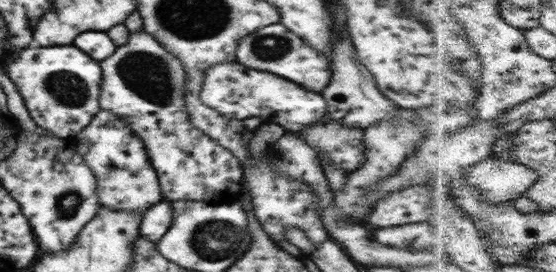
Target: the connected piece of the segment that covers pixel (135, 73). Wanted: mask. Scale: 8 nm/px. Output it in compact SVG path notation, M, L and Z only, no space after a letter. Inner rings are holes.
M132 32L127 40L127 43L120 48L116 48L116 52L111 54L106 60L100 62L102 64L102 84L100 88L99 107L101 110L107 110L113 112L118 118L121 118L127 126L129 126L144 143L147 150L150 162L154 167L154 170L158 172L159 185L163 194L163 198L166 201L174 200L195 200L204 201L206 203L214 204L230 204L238 202L241 196L244 194L242 190L242 182L244 180L243 168L239 158L230 152L227 148L220 146L215 140L212 140L209 136L206 136L201 130L198 130L189 119L189 112L185 109L185 92L186 89L186 75L185 69L182 63L173 55L170 54L150 33L148 32Z

